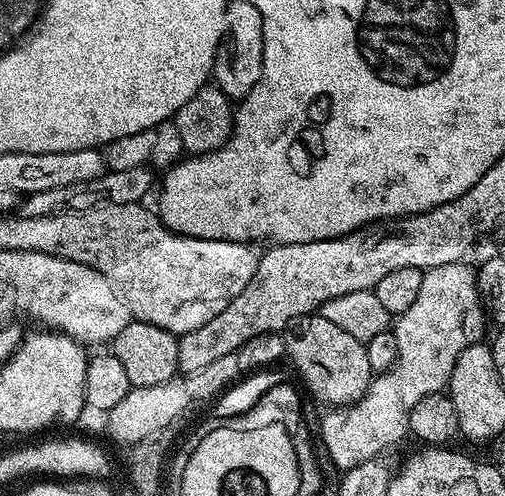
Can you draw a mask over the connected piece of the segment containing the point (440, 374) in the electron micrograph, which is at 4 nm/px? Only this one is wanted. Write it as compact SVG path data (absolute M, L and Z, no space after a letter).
M467 260L446 263L442 267L427 270L422 279L422 287L418 290L418 299L414 299L412 306L394 321L394 334L396 337L397 357L391 369L373 376L368 390L362 395L360 401L353 405L333 408L320 421L318 437L324 440L324 449L328 457L340 468L347 471L358 467L367 461L377 460L391 445L399 443L403 437L409 436L408 424L410 411L414 406L426 399L426 395L439 393L445 388L454 371L454 363L458 363L458 355L466 351L466 347L481 344L484 338L484 317L486 321L486 306L482 294L476 287L475 268L468 266Z

